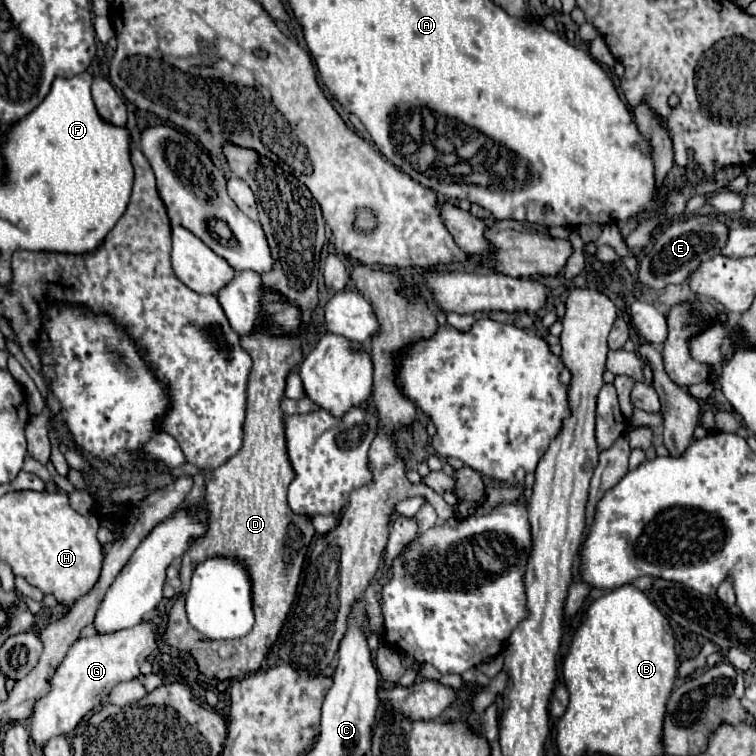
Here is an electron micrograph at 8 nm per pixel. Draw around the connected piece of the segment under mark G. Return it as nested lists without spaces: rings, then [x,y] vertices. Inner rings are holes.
[[[141,621],[135,627],[121,629],[109,635],[81,637],[57,667],[51,679],[51,691],[35,703],[31,715],[31,737],[37,747],[43,747],[55,735],[67,735],[77,723],[97,707],[111,691],[113,685],[139,677],[141,663],[157,649],[159,625]]]

